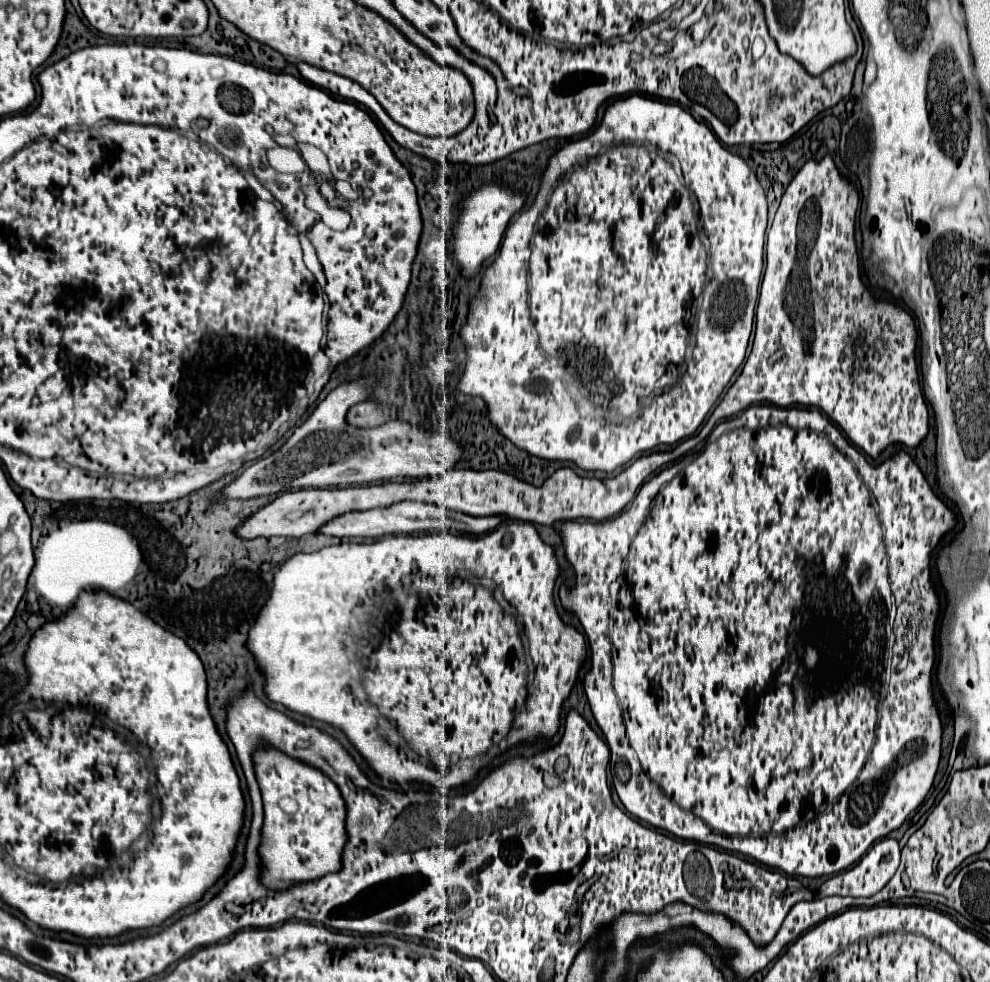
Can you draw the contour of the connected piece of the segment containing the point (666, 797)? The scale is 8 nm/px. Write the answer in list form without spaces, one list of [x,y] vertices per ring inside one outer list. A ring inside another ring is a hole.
[[[750,406],[750,408],[744,410],[742,414],[718,423],[706,439],[706,444],[702,450],[698,452],[696,458],[692,458],[692,460],[682,458],[674,468],[666,468],[666,470],[660,472],[658,476],[650,478],[650,480],[640,488],[640,492],[636,494],[634,502],[632,502],[620,516],[616,516],[614,520],[608,520],[608,522],[562,522],[562,526],[560,526],[562,542],[564,542],[564,550],[566,550],[566,558],[568,558],[568,564],[572,566],[572,572],[574,572],[574,586],[572,586],[572,588],[562,586],[562,588],[560,588],[560,600],[562,600],[562,604],[564,604],[570,612],[574,612],[574,614],[578,616],[578,620],[580,620],[580,624],[582,624],[582,628],[584,628],[584,634],[586,634],[586,638],[588,638],[592,668],[590,668],[590,672],[588,672],[586,678],[584,678],[584,690],[586,690],[586,696],[588,696],[588,702],[590,702],[594,720],[598,722],[598,726],[600,726],[600,730],[602,730],[602,736],[604,736],[604,740],[606,740],[606,744],[608,744],[608,748],[610,748],[612,784],[614,784],[614,790],[616,790],[620,802],[624,804],[624,808],[626,808],[632,816],[636,816],[636,818],[652,824],[654,828],[666,830],[666,832],[670,832],[670,834],[674,834],[674,836],[678,836],[678,838],[682,838],[682,840],[694,840],[694,842],[698,840],[698,842],[702,842],[702,844],[714,844],[714,846],[720,846],[722,850],[740,852],[740,854],[744,854],[744,856],[750,856],[750,858],[754,858],[756,862],[760,862],[760,864],[764,864],[764,866],[780,868],[780,870],[784,870],[784,872],[790,874],[790,876],[808,876],[808,878],[830,876],[830,874],[838,874],[838,872],[850,868],[854,862],[858,862],[858,860],[866,854],[866,850],[868,850],[876,840],[880,840],[880,838],[888,836],[892,830],[900,828],[902,822],[908,818],[908,814],[914,812],[914,810],[922,804],[922,800],[926,798],[928,790],[932,788],[932,782],[934,782],[934,776],[936,776],[936,770],[938,770],[938,762],[940,762],[940,752],[942,752],[942,720],[940,720],[938,705],[942,700],[945,700],[945,698],[939,695],[939,692],[936,692],[934,681],[934,672],[937,663],[937,641],[935,636],[937,635],[942,604],[940,603],[941,591],[938,587],[937,576],[932,576],[932,567],[934,567],[936,550],[944,541],[947,541],[946,534],[949,532],[951,540],[955,532],[954,526],[956,526],[956,522],[958,522],[958,520],[956,520],[956,514],[942,502],[938,495],[934,494],[934,490],[932,490],[932,486],[928,484],[928,480],[924,478],[924,474],[920,472],[920,468],[914,464],[914,460],[912,460],[906,452],[898,452],[894,458],[886,460],[884,464],[874,466],[874,464],[870,464],[854,446],[850,446],[850,444],[846,442],[846,438],[842,436],[842,440],[840,440],[840,442],[842,442],[842,448],[840,448],[840,450],[846,454],[846,456],[844,456],[844,454],[834,446],[834,442],[830,440],[830,436],[838,436],[838,434],[840,434],[840,432],[836,430],[836,426],[830,424],[828,418],[824,418],[818,410],[778,408],[778,406]],[[872,498],[874,498],[876,510],[874,510]],[[926,506],[932,506],[932,508],[934,508],[934,518],[924,518],[923,511]],[[622,558],[624,558],[624,586],[620,586],[620,590],[611,598],[608,588],[610,588],[612,582],[620,576]],[[890,566],[902,566],[904,570],[908,570],[908,574],[914,574],[914,578],[904,578],[904,572],[900,572],[900,570],[890,570]],[[894,597],[895,601],[898,602],[898,628],[900,628],[900,632],[906,632],[906,628],[912,628],[912,622],[918,622],[918,620],[920,620],[920,609],[927,609],[927,611],[924,612],[923,623],[916,633],[913,633],[914,640],[912,640],[912,644],[906,644],[906,646],[908,646],[908,648],[906,648],[906,662],[902,662],[898,656],[894,656],[894,660],[892,660],[892,646],[894,646],[894,642],[896,642],[896,636],[894,636],[896,602],[894,602]],[[610,630],[612,630],[612,658],[609,637]],[[882,702],[884,702],[884,708],[880,710],[880,718],[878,718],[878,704],[882,704]],[[862,770],[864,770],[864,796],[846,796],[848,788],[856,782],[856,778],[862,774]]]

